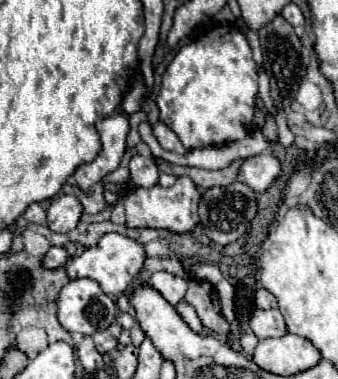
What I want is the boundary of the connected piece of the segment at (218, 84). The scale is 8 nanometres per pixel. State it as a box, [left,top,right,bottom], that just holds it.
[156,28,258,150]

